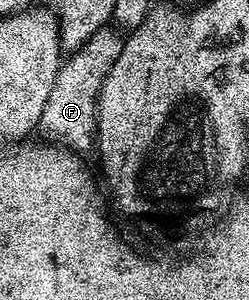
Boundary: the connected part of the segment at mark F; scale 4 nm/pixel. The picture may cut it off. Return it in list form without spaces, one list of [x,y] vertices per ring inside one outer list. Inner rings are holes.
[[[113,28],[99,29],[80,49],[69,54],[55,77],[54,88],[46,99],[40,116],[39,130],[50,136],[47,138],[64,144],[78,153],[92,149],[96,134],[96,103],[102,83],[121,54],[123,40]]]

